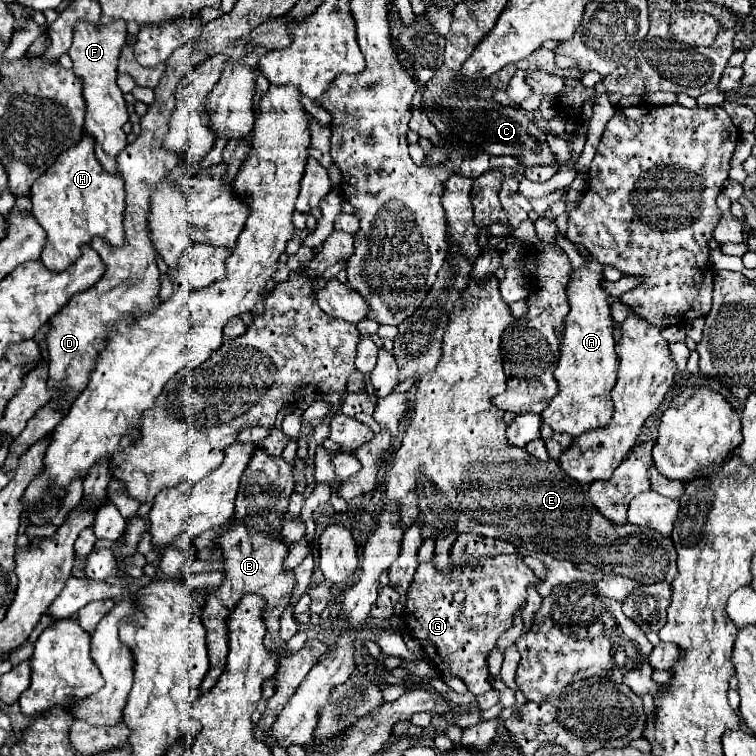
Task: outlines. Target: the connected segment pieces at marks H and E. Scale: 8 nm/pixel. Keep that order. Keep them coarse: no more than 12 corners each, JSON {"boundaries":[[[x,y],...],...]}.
{"boundaries":[[[94,139],[32,185],[42,263],[62,271],[92,237],[124,241],[124,185]],[[498,279],[420,377],[386,503],[638,583],[676,577],[556,461],[506,445]]]}

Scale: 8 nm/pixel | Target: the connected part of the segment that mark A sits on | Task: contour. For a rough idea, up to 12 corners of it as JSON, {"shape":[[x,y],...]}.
{"shape":[[596,259],[570,271],[558,393],[542,411],[578,437],[610,423],[614,321]]}

